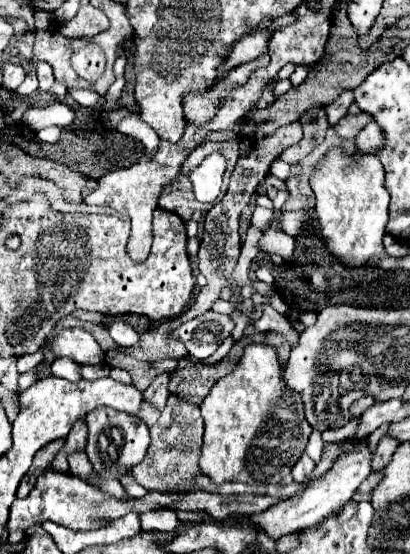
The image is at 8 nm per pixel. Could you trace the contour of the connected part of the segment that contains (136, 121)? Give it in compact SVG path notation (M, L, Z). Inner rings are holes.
M133 112L127 118L123 118L117 124L117 130L123 134L129 134L133 138L137 138L143 146L145 146L145 154L153 154L153 150L157 150L159 144L159 136L155 134L155 130L141 118L141 114Z

